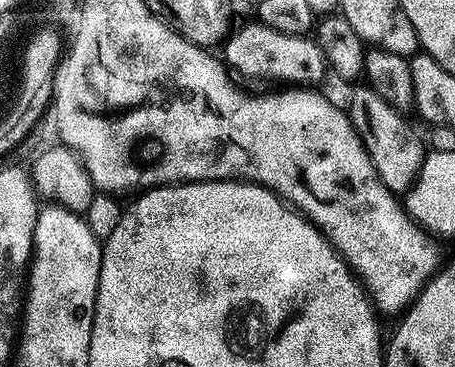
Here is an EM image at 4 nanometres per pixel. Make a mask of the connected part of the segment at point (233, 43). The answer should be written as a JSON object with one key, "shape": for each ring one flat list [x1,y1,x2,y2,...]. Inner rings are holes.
{"shape":[[259,22,251,23,252,24,246,25,240,33,237,31,234,35,231,35,223,45,223,59,227,61,233,69,238,68,240,71,254,76,274,76,276,78,284,78,288,80,286,82,312,82,308,80,320,80,323,78,324,72,326,76,324,52,321,50,320,45,316,43,315,39,309,38,308,36,278,34,276,30,270,30,264,24]]}

